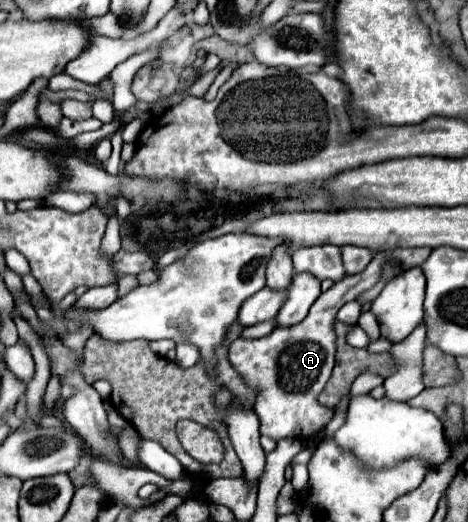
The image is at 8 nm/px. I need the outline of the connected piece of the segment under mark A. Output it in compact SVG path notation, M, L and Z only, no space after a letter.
M378 252L364 272L346 276L328 292L322 292L302 322L294 326L278 326L268 336L258 340L238 338L228 344L228 360L234 370L238 370L248 384L260 388L254 404L254 412L260 418L260 434L266 434L274 440L276 436L306 440L332 420L332 410L318 404L316 396L326 386L334 368L336 312L378 282L382 276L382 258L386 258L386 252Z

